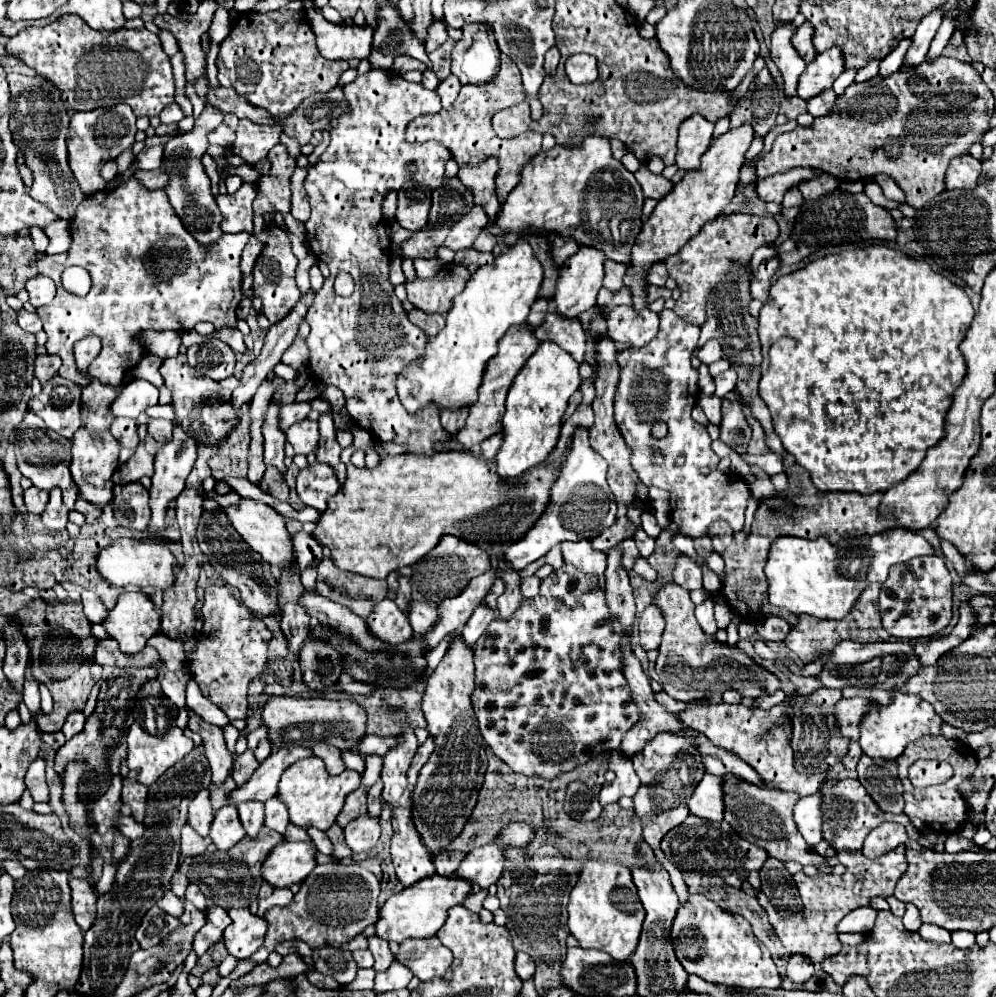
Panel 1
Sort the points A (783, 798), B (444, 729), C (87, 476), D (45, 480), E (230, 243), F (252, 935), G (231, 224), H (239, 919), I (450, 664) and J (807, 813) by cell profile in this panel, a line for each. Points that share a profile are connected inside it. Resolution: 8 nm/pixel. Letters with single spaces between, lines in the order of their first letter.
A
B I
C
D
E
F H
G
J

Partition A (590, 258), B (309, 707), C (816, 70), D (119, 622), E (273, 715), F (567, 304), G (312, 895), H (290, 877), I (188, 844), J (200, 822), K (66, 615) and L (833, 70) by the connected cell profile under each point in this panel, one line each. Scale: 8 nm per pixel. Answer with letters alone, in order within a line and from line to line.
A F
B E
C L
D
G
H
I
J
K

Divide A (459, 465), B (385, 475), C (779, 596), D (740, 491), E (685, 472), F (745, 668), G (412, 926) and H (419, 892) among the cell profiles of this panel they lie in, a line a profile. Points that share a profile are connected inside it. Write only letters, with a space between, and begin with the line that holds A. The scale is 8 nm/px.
A B
C
D E
F
G H

